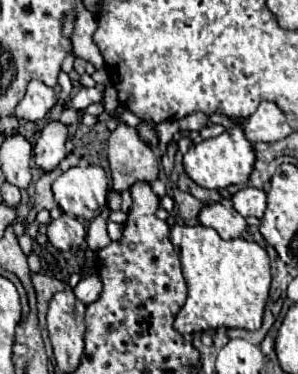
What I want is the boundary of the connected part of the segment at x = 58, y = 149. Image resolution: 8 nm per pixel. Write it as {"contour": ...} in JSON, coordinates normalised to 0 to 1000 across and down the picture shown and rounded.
{"contour":[[[161,324],[161,334],[134,350],[134,366],[114,388],[114,430],[134,452],[174,457],[195,436],[228,414],[228,334],[188,324]]]}

